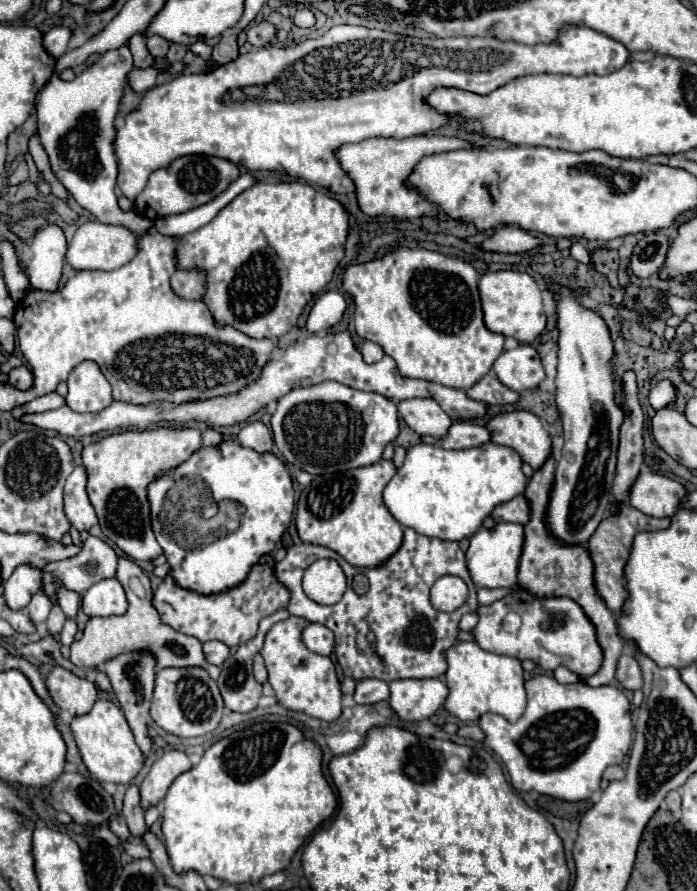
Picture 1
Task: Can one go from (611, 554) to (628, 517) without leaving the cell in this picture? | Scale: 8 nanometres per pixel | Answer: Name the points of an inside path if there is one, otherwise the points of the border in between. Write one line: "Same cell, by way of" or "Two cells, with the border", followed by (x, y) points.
Same cell, by way of (622, 536)

